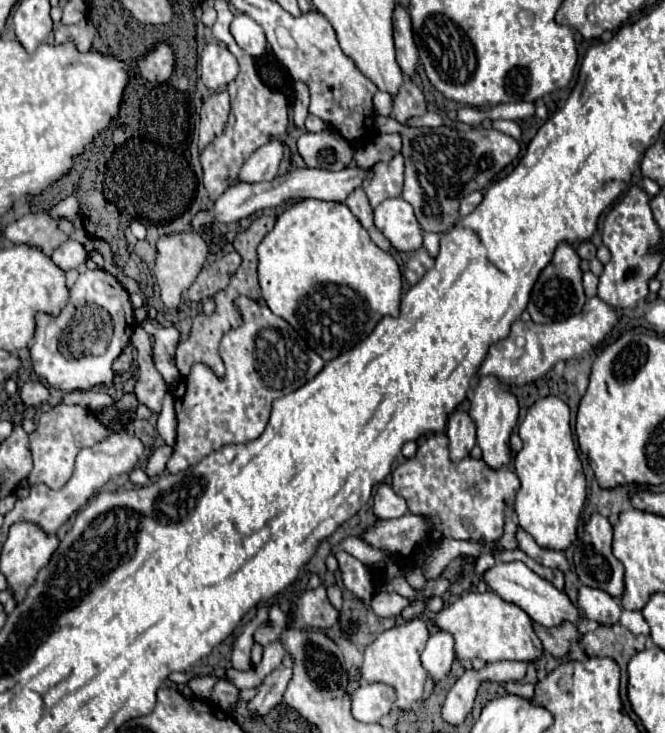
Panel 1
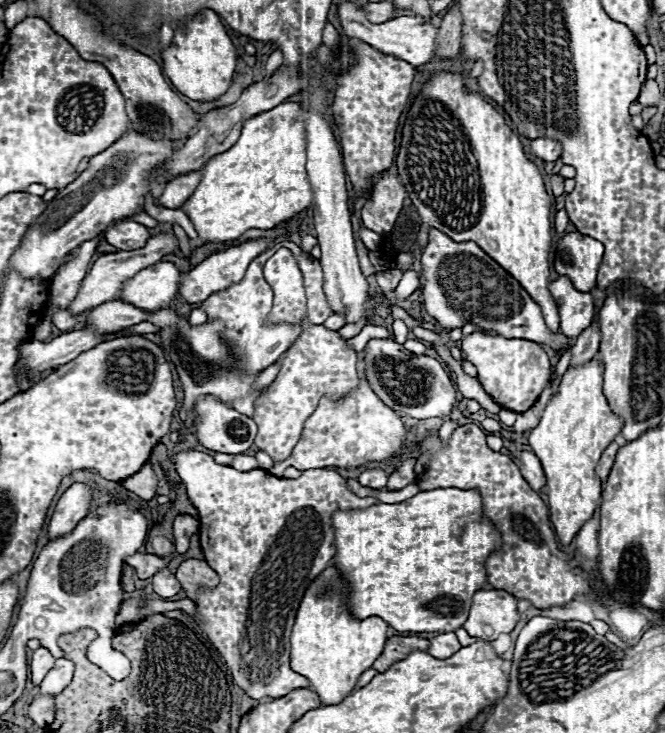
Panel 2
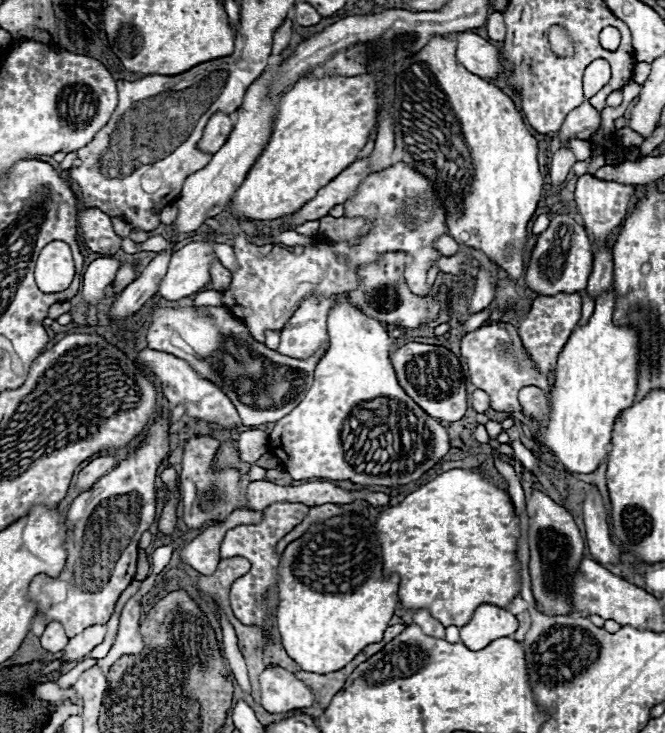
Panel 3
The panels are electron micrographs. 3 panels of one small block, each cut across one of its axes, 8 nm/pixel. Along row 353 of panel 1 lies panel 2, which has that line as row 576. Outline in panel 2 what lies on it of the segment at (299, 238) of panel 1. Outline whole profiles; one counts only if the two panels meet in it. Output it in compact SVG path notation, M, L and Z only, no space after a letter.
M330 562L310 582L310 588L306 588L290 634L290 668L310 680L324 706L342 702L354 690L358 676L372 668L374 660L382 654L388 638L388 624L382 618L372 616L358 620L352 616L346 604L348 594L350 590L346 578L336 568L336 564Z

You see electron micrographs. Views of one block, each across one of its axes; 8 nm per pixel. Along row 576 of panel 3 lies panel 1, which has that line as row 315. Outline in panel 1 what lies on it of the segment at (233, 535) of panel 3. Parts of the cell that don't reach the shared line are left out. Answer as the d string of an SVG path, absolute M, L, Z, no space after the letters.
M238 296L234 304L242 316L242 324L226 332L220 342L220 358L226 368L224 378L218 378L206 364L196 364L174 390L178 425L174 452L166 464L170 474L198 464L222 446L258 438L268 424L270 404L298 390L324 368L324 360L264 302Z

